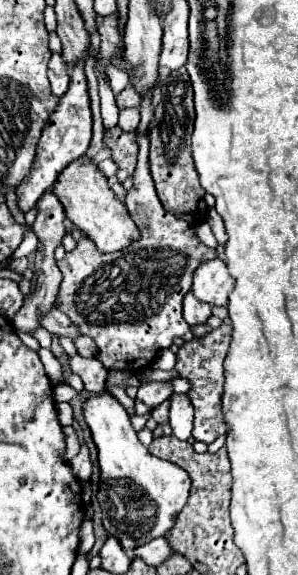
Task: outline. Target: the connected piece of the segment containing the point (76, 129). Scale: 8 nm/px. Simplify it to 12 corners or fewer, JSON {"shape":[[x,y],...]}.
{"shape":[[83,63],[41,133],[17,187],[23,213],[91,141]]}

